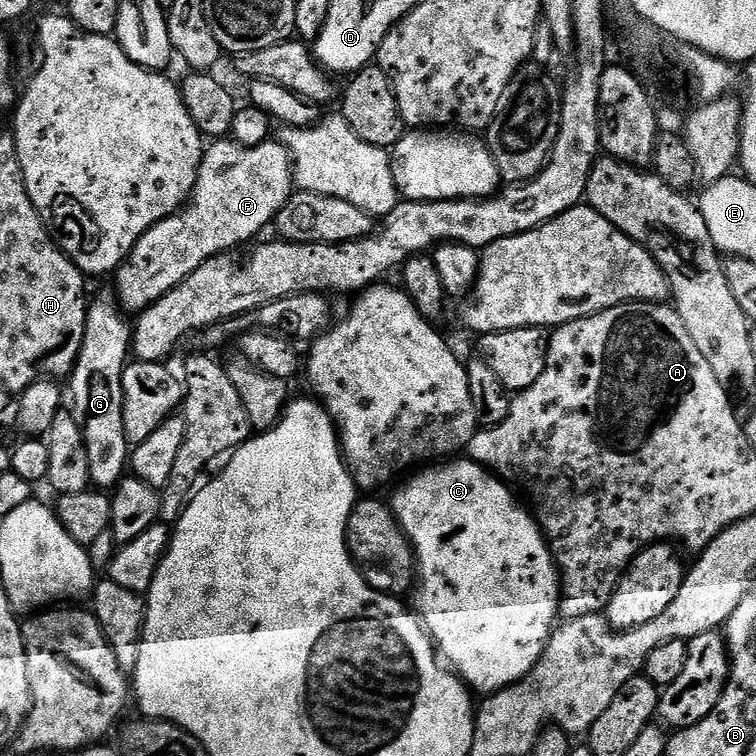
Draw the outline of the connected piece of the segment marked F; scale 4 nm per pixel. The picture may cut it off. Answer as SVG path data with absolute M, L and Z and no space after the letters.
M231 138L213 139L205 147L190 202L146 230L116 269L119 307L128 314L142 313L210 257L231 253L247 240L255 241L255 236L275 221L293 191L292 156L283 144L269 138L262 146L244 148Z

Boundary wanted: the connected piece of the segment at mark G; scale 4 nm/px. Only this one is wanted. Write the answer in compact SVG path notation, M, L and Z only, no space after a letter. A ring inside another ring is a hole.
M100 300L89 303L88 321L84 327L82 350L78 354L76 364L72 367L70 383L72 383L72 405L70 411L78 422L82 438L86 444L86 459L90 464L92 484L100 490L112 490L124 479L130 464L130 445L124 429L124 387L122 378L124 369L130 363L133 325L127 324L125 313L115 303L107 304Z

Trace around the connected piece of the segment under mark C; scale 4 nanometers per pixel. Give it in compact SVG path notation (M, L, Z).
M452 458L412 475L393 494L390 507L412 542L418 569L415 611L439 655L449 660L455 675L473 693L500 692L534 670L558 627L562 585L556 558L535 515L512 497L509 485L481 464L467 458Z

